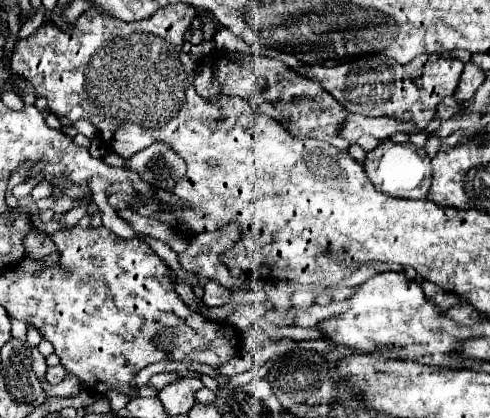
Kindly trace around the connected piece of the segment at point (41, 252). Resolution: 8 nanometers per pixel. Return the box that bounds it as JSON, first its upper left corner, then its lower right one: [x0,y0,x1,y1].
[25,229,55,261]

